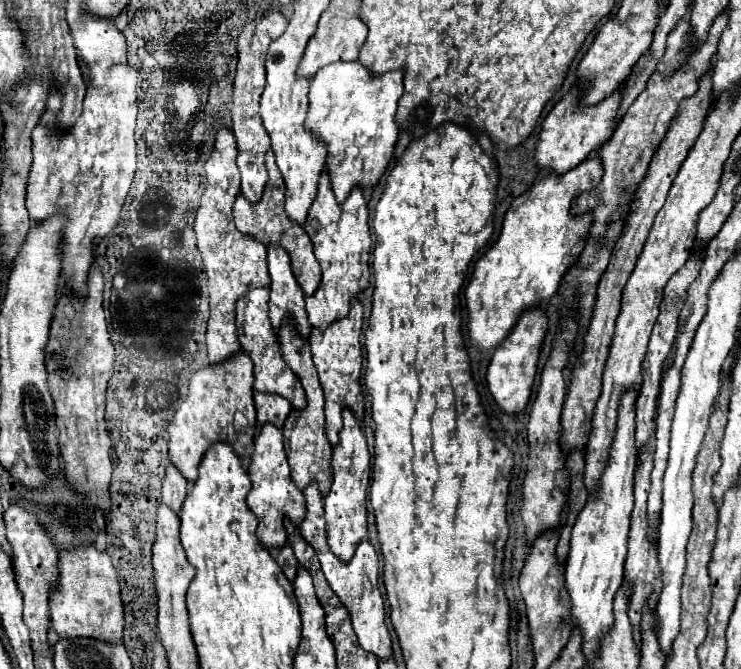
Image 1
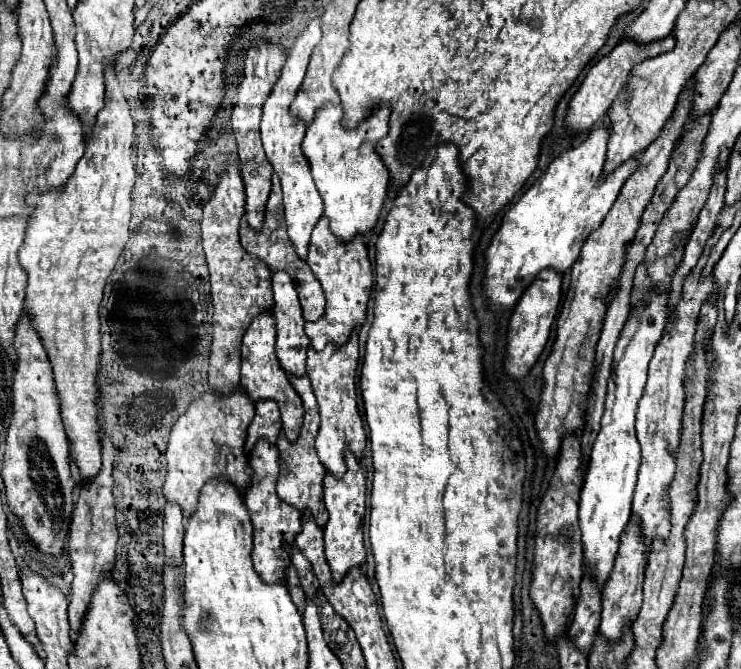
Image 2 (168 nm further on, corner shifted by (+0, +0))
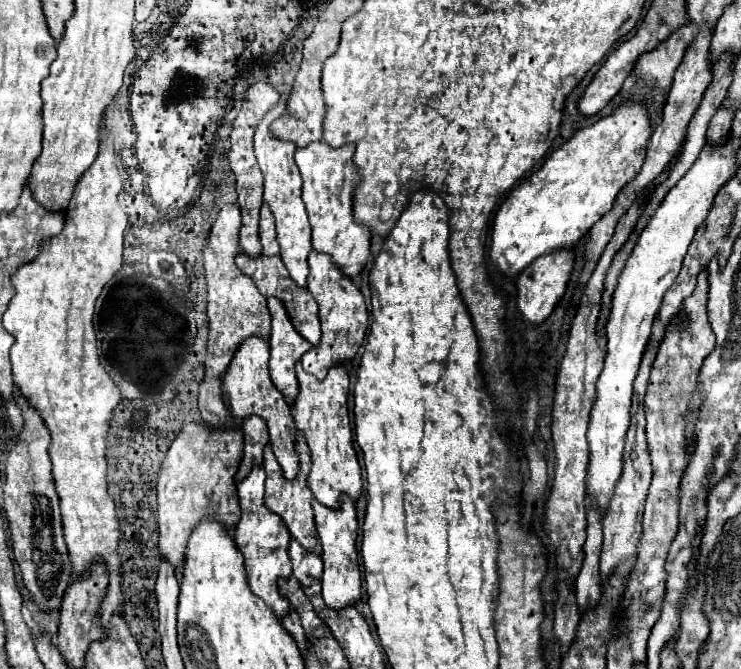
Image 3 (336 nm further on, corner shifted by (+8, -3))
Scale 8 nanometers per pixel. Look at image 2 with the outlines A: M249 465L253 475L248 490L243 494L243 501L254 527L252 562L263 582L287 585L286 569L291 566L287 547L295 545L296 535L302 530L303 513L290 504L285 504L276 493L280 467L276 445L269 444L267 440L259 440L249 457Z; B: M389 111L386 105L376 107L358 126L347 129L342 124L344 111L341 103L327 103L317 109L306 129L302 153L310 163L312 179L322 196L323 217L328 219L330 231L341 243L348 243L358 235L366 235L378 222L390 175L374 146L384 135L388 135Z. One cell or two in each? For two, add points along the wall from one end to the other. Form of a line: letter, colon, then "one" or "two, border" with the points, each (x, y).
A: one
B: one

